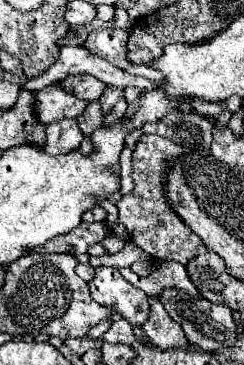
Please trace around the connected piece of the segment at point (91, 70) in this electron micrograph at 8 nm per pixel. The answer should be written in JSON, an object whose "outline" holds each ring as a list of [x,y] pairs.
{"outline":[[[62,46],[58,56],[58,69],[48,69],[44,76],[27,81],[23,87],[30,91],[40,91],[60,81],[60,78],[74,76],[74,74],[90,74],[100,78],[104,84],[122,90],[126,86],[134,86],[138,90],[154,90],[154,86],[158,86],[156,82],[150,82],[146,78],[138,78],[138,76],[130,76],[128,72],[122,72],[114,64],[88,52],[84,46]]]}

